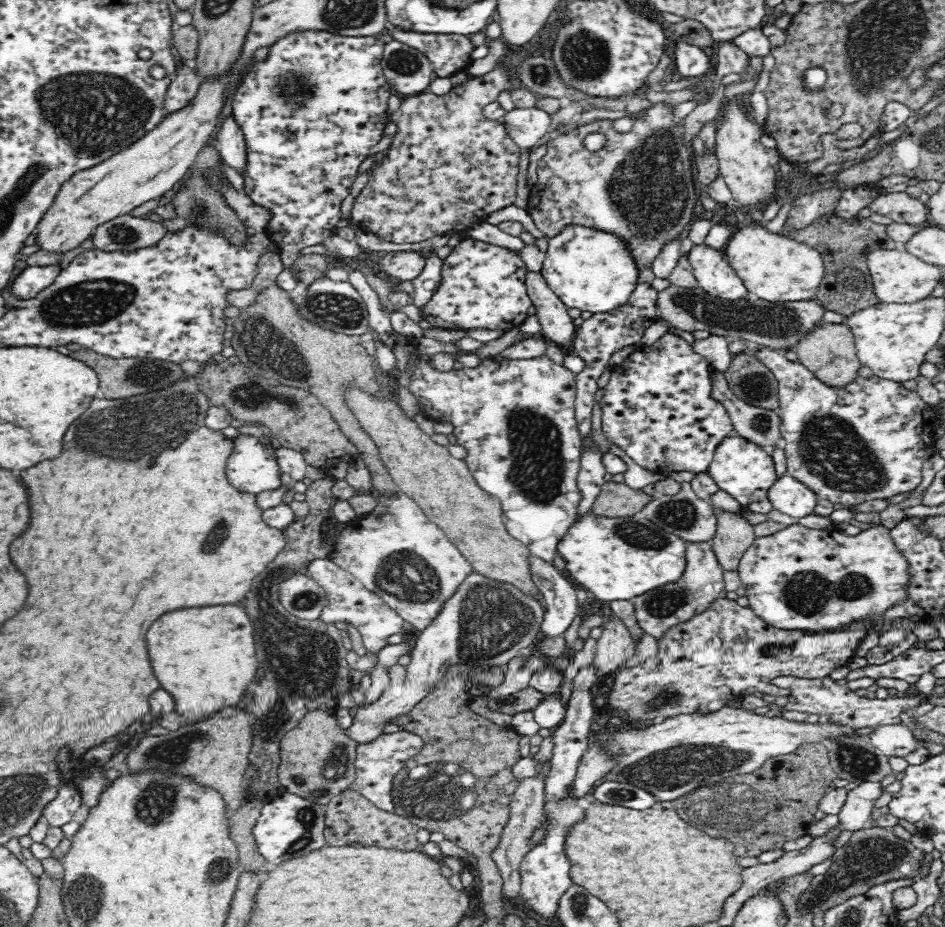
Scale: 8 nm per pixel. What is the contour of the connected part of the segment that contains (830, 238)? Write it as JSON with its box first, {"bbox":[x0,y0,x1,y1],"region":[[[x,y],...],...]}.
{"bbox":[783,212,899,317],"region":[[[833,212],[819,217],[802,229],[783,230],[787,237],[820,251],[820,257],[824,261],[824,276],[816,290],[815,298],[824,308],[846,317],[854,310],[879,303],[878,297],[872,291],[872,279],[868,273],[866,258],[870,251],[899,247],[899,244],[886,234],[886,226],[890,226],[890,223],[890,218],[878,213],[871,213],[869,217],[862,214],[861,217],[842,218]]]}

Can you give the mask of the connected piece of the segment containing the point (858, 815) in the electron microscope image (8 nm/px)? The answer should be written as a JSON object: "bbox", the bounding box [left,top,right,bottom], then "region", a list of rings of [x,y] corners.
{"bbox":[837,782,884,832],"region":[[[862,782],[847,792],[845,806],[837,814],[839,826],[848,832],[856,832],[865,827],[876,808],[877,798],[882,796],[884,787],[880,782]]]}

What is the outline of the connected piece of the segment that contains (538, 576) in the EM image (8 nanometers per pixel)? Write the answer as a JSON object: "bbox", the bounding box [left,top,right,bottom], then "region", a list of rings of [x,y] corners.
{"bbox":[528,554,580,639],"region":[[[532,554],[529,557],[528,570],[546,604],[541,639],[562,637],[580,612],[576,590],[552,563],[540,560]]]}

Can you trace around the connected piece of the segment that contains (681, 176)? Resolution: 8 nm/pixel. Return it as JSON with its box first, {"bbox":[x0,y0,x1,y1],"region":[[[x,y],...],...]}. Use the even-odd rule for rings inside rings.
{"bbox":[526,101,697,270],"region":[[[662,101],[644,110],[638,118],[628,116],[633,124],[626,133],[617,132],[612,120],[594,120],[572,131],[552,132],[551,138],[546,142],[546,154],[537,162],[538,183],[531,188],[532,197],[526,208],[536,228],[548,239],[556,236],[568,224],[581,224],[608,231],[626,240],[639,270],[651,266],[664,244],[679,236],[690,224],[697,198],[693,176],[693,149],[684,140],[684,124],[679,124],[683,120],[675,117],[674,107]],[[594,133],[603,134],[606,142],[599,150],[589,151],[583,140]]]}

